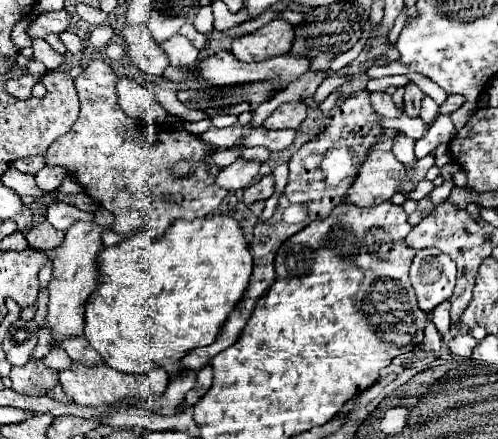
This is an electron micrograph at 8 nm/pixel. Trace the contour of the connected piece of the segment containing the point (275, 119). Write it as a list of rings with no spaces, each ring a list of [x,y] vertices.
[[[294,101],[294,103],[282,103],[266,121],[266,129],[298,129],[302,121],[306,119],[306,103]]]

